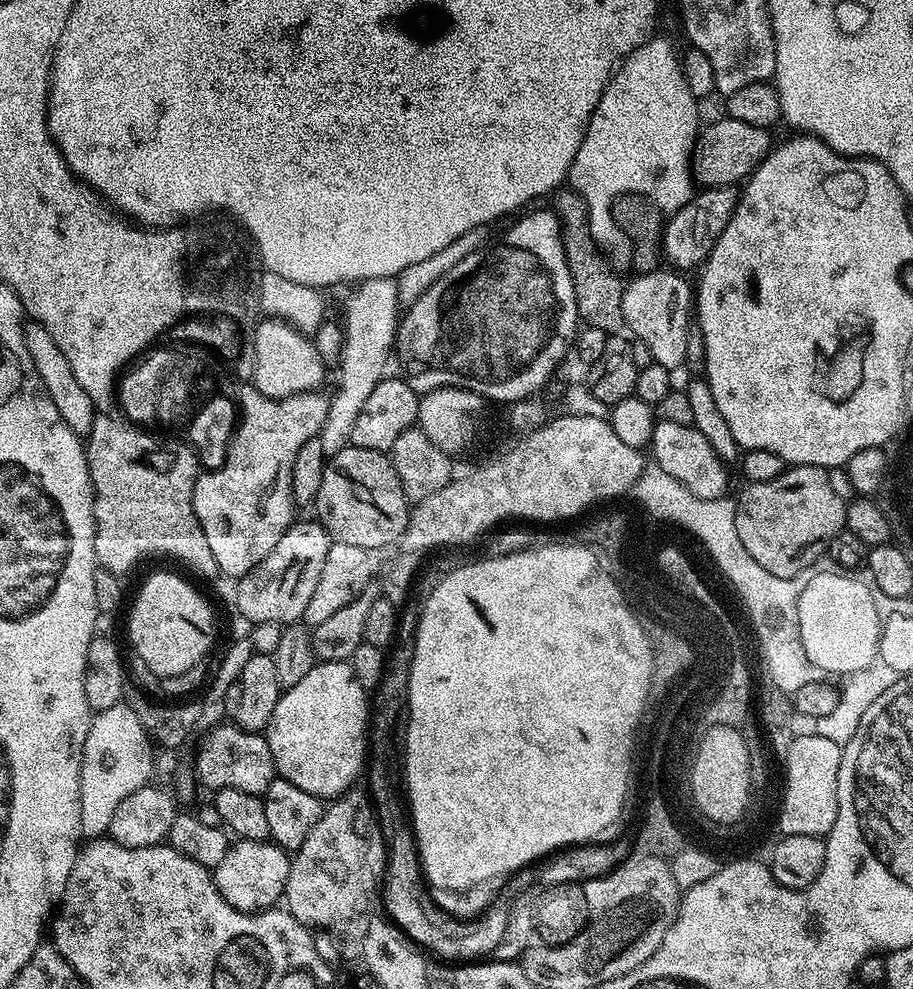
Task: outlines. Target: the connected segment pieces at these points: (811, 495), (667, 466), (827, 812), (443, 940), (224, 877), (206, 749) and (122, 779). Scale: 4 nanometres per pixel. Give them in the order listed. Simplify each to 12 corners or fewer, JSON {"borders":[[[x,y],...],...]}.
{"borders":[[[785,467],[735,501],[738,538],[778,578],[845,531],[823,468]],[[657,420],[656,468],[692,497],[723,500],[725,461],[692,426]],[[797,735],[782,761],[785,836],[827,837],[841,745]],[[376,776],[370,799],[386,863],[385,913],[425,953],[476,962],[509,913],[484,924],[432,901],[401,781]],[[237,839],[214,875],[243,912],[281,903],[289,853],[268,840]],[[221,722],[196,752],[209,790],[259,796],[277,779],[267,735]],[[124,702],[93,715],[80,831],[103,837],[151,781],[152,740]]]}

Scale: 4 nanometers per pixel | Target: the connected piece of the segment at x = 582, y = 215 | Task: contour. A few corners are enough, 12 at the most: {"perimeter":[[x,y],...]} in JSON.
{"perimeter":[[579,192],[551,197],[581,321],[625,327],[626,284],[608,269]]}

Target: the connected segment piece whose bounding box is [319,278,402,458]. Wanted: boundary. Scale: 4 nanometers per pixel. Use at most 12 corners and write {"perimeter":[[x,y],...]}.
{"perimeter":[[395,279],[361,280],[344,304],[340,381],[319,435],[349,447],[385,379],[402,316]]}

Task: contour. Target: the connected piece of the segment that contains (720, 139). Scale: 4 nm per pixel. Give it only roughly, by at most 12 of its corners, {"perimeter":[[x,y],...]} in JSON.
{"perimeter":[[705,123],[691,152],[701,185],[739,185],[774,147],[767,128]]}

